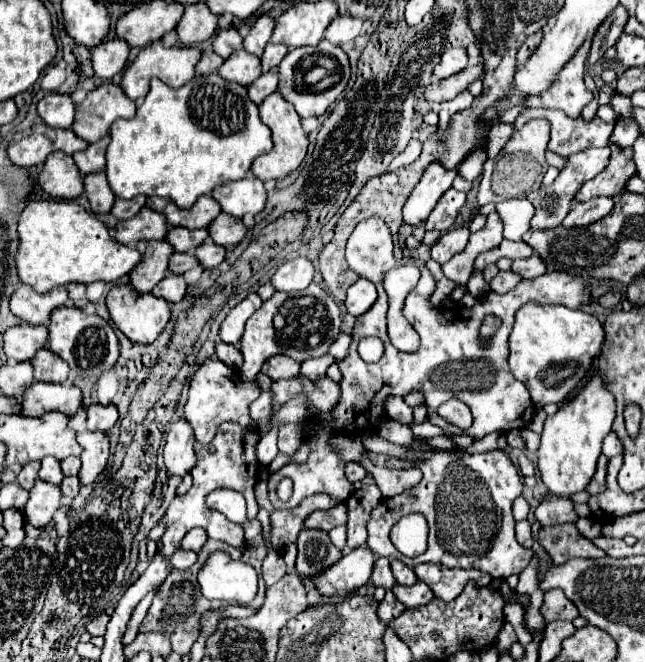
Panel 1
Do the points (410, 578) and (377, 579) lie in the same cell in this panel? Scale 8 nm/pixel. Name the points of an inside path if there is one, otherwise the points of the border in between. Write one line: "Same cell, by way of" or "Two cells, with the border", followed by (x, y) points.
Two cells, with the border (391, 560), (391, 570), (393, 571), (393, 574), (395, 575), (395, 578), (397, 579), (398, 583)

